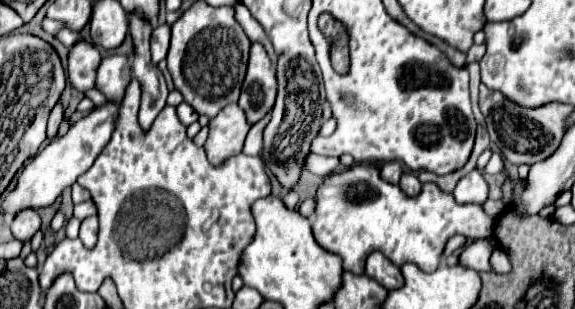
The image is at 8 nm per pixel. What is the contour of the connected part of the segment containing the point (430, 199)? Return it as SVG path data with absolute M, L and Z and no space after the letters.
M356 164L338 174L330 174L316 192L316 218L312 232L316 242L342 258L342 268L352 274L364 274L364 260L370 252L382 250L388 259L401 266L412 262L424 272L434 272L442 260L448 238L454 234L464 234L466 238L490 238L494 228L494 218L490 218L480 204L458 204L452 194L440 190L434 182L422 184L418 196L406 196L398 186L388 184L380 178L376 166Z

